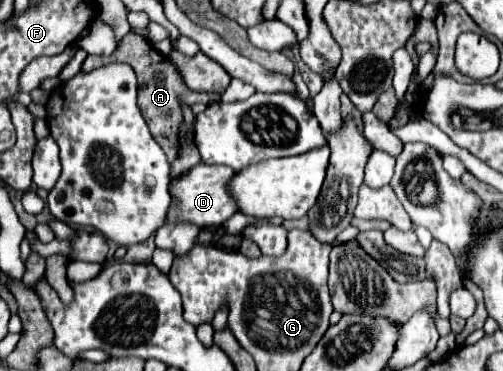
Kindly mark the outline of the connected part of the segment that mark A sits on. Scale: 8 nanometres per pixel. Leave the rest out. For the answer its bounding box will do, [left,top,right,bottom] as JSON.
[103,34,219,162]

